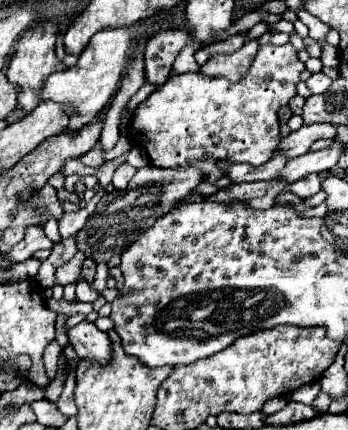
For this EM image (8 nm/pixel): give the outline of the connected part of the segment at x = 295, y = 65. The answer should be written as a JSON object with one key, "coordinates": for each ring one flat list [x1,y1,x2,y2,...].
{"coordinates":[[288,43,282,47,262,45,254,63,250,65,246,77,240,83,230,83,228,79,210,79,200,73,182,73,168,79,158,91,154,91,144,103,134,109,134,115,128,123,130,141,136,147,146,149,150,165,162,169,188,169,196,167,202,171,204,181,218,181,224,177,222,169,218,169,220,161,236,161,250,163,254,167,264,165,276,151,280,141,280,121,278,109,288,105,290,97,296,95,296,83,300,81,300,73,304,71,304,63,298,59,296,49]]}

